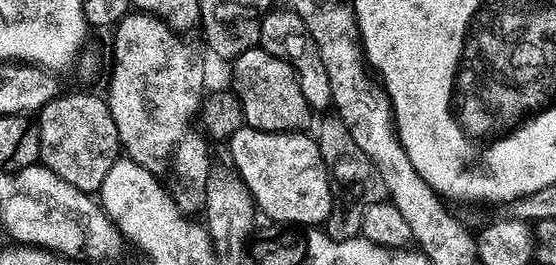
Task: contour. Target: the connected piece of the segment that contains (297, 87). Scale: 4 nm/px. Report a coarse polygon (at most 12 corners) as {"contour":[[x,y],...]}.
{"contour":[[260,46],[232,61],[248,127],[299,132],[302,77]]}

